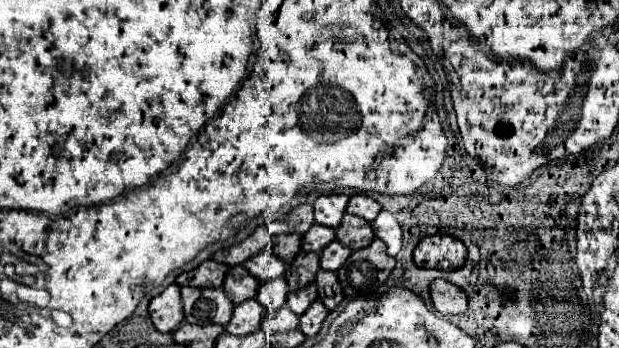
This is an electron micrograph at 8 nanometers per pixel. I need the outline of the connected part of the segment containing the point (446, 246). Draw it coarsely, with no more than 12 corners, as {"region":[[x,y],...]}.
{"region":[[428,235],[414,249],[418,267],[456,271],[466,245]]}

